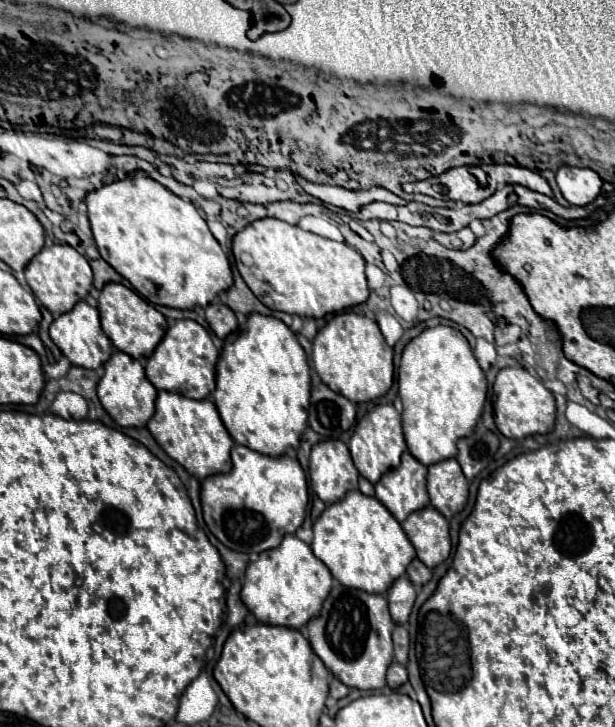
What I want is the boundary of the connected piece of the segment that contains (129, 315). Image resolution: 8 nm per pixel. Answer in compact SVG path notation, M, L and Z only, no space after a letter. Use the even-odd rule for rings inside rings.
M107 283L101 289L97 309L101 315L101 327L107 333L107 337L111 339L111 343L119 351L123 351L135 359L147 359L155 351L155 347L159 345L159 341L163 339L163 333L167 329L165 317L153 305L143 301L133 289L121 285L121 283Z

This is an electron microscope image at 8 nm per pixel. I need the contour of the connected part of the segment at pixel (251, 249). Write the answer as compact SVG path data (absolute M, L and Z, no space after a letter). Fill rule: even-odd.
M265 217L247 225L241 233L233 237L233 255L241 277L247 287L267 305L271 311L283 311L289 315L323 319L329 313L343 313L349 307L365 303L369 297L369 285L365 277L365 259L359 251L349 247L347 243L337 243L315 233L303 231L297 225L289 225L281 219Z

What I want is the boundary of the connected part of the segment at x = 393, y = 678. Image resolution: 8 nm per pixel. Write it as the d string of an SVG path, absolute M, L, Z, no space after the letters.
M395 661L387 671L387 685L391 689L399 689L403 683L407 683L407 669Z

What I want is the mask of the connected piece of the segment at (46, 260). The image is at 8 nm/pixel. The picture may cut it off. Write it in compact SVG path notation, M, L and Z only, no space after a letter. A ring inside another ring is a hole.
M49 245L43 247L27 265L25 279L35 293L35 297L41 301L45 309L49 309L53 315L69 313L79 301L87 297L87 293L93 287L93 273L83 255L79 255L71 245Z

